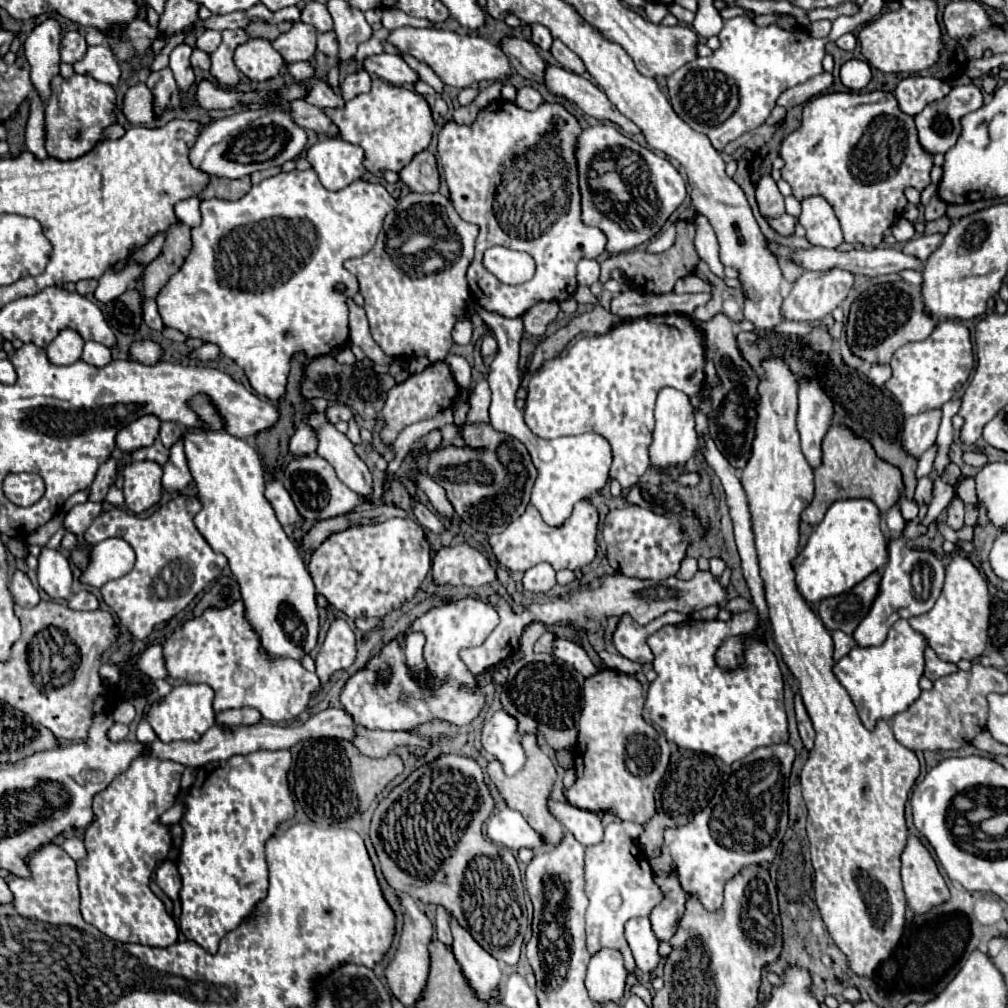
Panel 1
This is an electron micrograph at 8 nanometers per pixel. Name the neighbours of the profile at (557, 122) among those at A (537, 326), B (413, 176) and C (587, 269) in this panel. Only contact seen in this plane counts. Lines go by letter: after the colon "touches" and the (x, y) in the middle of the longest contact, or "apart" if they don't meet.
A: touches (539, 303)
B: touches (438, 163)
C: touches (576, 267)

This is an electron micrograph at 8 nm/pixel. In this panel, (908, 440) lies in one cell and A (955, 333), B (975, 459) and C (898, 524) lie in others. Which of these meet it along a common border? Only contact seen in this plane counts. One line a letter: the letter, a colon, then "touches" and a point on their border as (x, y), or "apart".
A: touches (922, 413)
B: apart
C: apart

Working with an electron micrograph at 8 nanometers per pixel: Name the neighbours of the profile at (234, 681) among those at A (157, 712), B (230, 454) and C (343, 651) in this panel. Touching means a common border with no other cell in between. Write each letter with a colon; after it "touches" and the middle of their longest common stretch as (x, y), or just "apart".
A: touches (211, 689)
B: touches (260, 637)
C: touches (319, 683)

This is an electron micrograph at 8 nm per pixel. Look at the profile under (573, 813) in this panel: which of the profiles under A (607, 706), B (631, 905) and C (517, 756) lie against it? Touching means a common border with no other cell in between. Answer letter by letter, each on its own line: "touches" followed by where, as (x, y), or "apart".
A: touches (582, 809)
B: touches (601, 838)
C: apart

